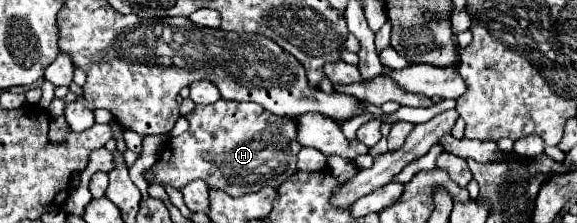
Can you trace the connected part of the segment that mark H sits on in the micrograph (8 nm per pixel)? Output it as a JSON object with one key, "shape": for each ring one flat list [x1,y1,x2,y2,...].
{"shape":[[218,100,208,106,196,106,194,112,190,112,186,118,190,122,190,128,182,136,170,138,158,162,144,172,148,184,172,186,180,190,180,186,186,186,188,182,200,178,210,188,224,190,230,196,244,196,250,192,260,192,266,186,278,188,288,176,296,172,296,154,300,152,300,144,296,142,296,124,292,122,292,118,268,114,268,110,264,110,260,104,228,100]]}

